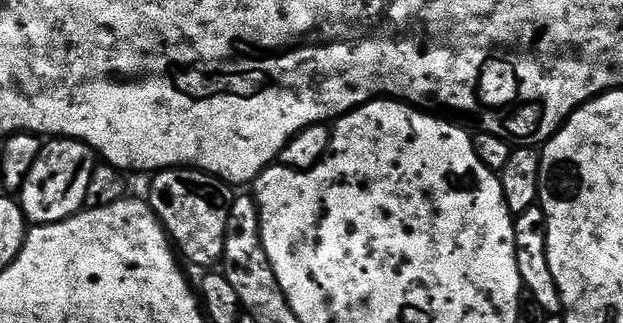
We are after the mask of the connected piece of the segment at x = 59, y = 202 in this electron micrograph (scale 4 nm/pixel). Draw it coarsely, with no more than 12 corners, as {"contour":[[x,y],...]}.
{"contour":[[84,141],[44,142],[17,195],[28,222],[82,212],[96,164]]}

